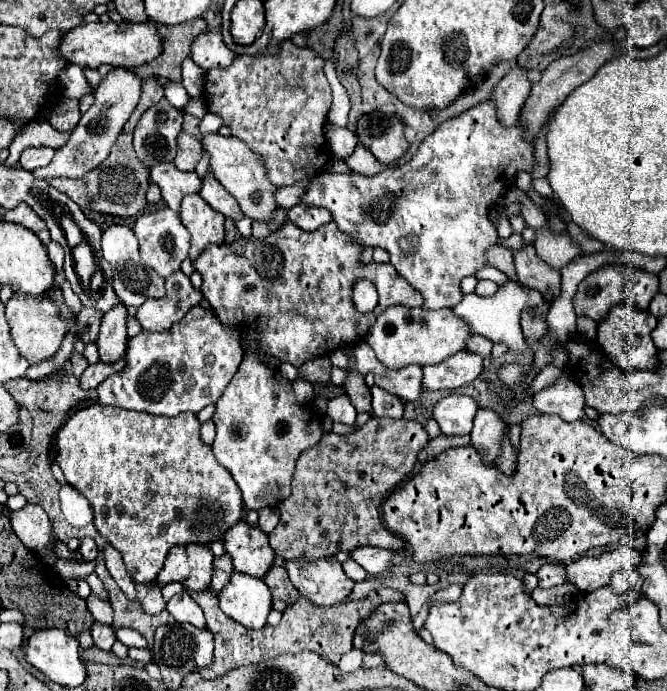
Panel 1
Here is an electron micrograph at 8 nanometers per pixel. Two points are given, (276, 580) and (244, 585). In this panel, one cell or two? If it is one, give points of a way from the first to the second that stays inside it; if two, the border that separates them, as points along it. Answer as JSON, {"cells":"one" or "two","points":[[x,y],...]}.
{"cells":"two","points":[[263,579],[263,582],[265,582],[265,584],[269,587],[269,590],[271,591],[274,609]]}

